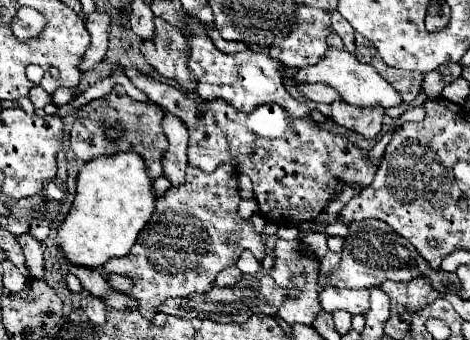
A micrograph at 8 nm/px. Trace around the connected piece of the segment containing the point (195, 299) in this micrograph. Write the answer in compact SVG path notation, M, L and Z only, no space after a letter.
M267 273L259 277L259 287L235 287L235 289L229 289L229 287L215 287L207 293L193 293L193 295L187 295L183 299L179 297L169 297L167 301L163 301L159 305L159 313L165 313L165 315L173 315L173 317L185 317L185 319L211 319L215 323L245 323L251 315L271 315L275 317L279 307L283 305L283 301L287 299L287 289L279 287Z

